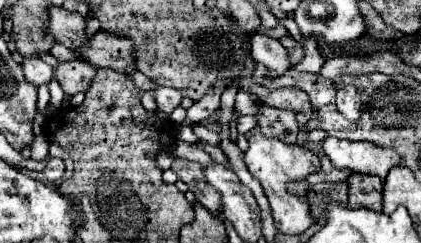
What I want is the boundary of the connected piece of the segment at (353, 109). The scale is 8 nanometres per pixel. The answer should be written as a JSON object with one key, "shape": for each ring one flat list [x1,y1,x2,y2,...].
{"shape":[[354,86,340,88,336,95,337,111,349,119,349,121,359,121,361,117,361,101,359,101,359,91]]}

